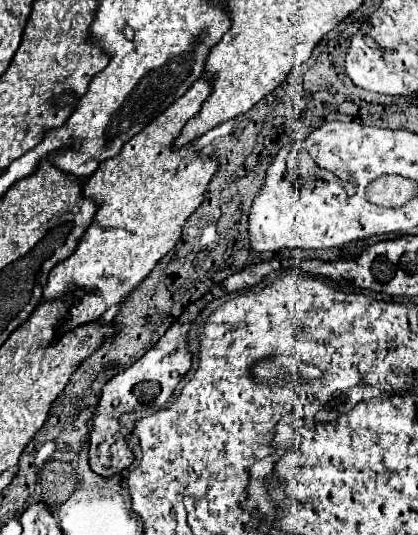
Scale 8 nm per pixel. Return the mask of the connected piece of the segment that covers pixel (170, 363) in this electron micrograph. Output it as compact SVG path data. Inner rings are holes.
M181 315L141 359L137 359L129 369L117 373L111 381L105 383L101 399L93 413L93 429L89 435L89 465L95 473L111 477L133 463L133 451L119 433L119 417L125 411L131 411L133 407L163 407L169 401L169 397L175 391L175 385L191 367L191 355L187 351L187 327L181 327L189 323L189 315Z

